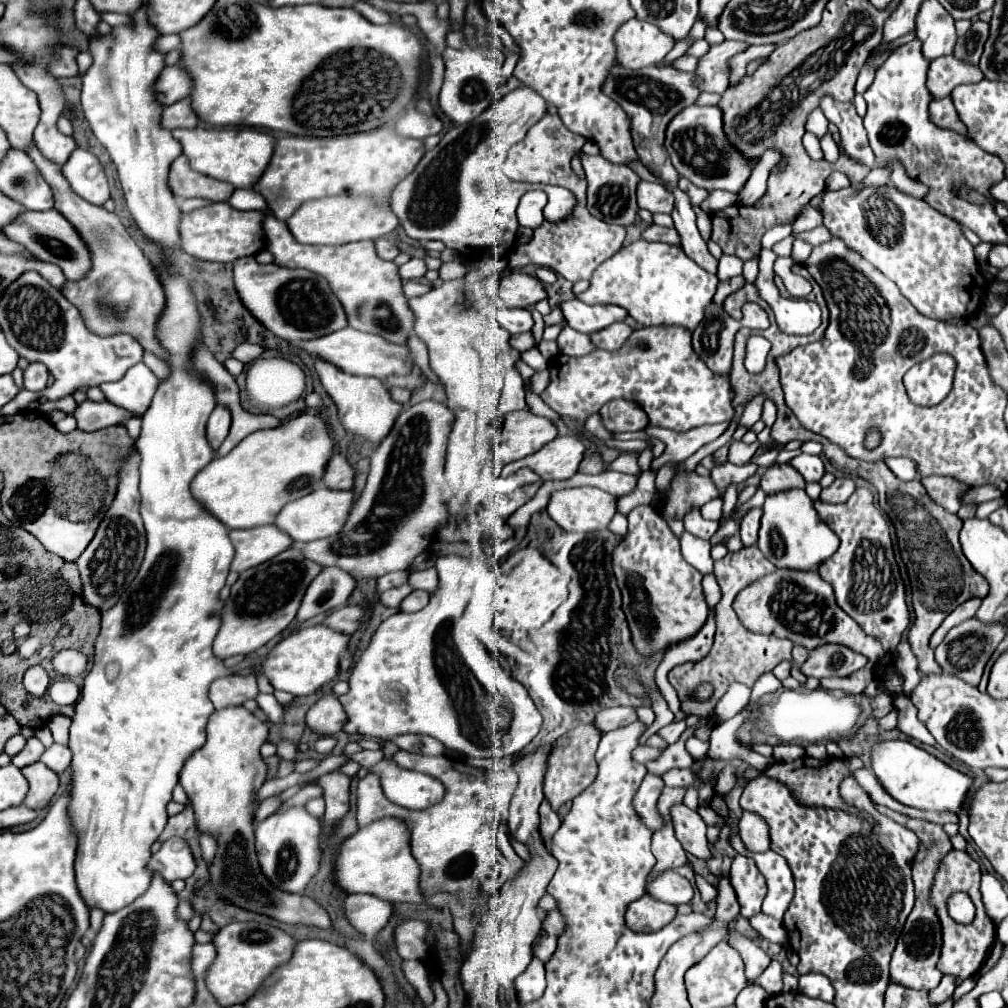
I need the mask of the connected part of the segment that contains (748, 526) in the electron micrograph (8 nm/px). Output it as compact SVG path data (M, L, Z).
M761 507L751 509L743 523L741 523L741 541L745 547L757 543L757 531L759 531L759 521L761 521Z

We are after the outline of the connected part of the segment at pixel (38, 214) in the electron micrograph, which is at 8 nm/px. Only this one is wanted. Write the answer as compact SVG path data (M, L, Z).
M55 209L23 211L21 217L17 217L17 221L5 225L5 235L9 239L17 241L19 245L25 245L25 249L29 249L29 253L33 253L33 257L59 265L67 279L73 279L73 281L81 279L91 267L91 259L89 259L89 251L87 251L85 243L81 241L81 237L73 229L73 225Z

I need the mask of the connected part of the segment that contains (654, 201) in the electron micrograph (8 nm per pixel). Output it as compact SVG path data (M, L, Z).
M641 181L641 185L637 185L637 205L651 213L671 213L673 195L661 183Z

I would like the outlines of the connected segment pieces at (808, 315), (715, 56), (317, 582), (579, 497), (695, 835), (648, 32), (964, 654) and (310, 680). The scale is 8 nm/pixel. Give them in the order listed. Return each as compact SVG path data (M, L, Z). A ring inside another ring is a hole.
M763 249L759 255L759 277L755 281L759 295L769 303L781 331L789 335L811 335L821 325L821 309L807 299L783 299L773 283L773 263L777 253Z
M723 41L717 45L711 45L709 51L699 57L699 65L695 69L697 73L697 85L701 85L703 93L723 93L729 81L729 67L727 61L735 53L747 49L743 41Z
M325 567L309 585L297 613L297 621L307 621L323 611L345 605L355 589L355 579L339 567Z
M597 487L555 491L547 507L551 519L565 531L607 529L617 513L617 497Z
M679 803L671 809L671 817L673 817L673 825L675 825L675 835L681 843L681 847L699 857L699 859L711 859L711 851L709 851L709 843L705 837L705 823L701 821L701 815L695 813L693 809L689 809L687 805Z
M639 19L623 23L613 41L617 45L617 63L627 69L657 65L675 45L673 37L667 37L655 25Z
M975 617L973 619L967 619L967 621L963 621L961 625L953 627L947 633L947 637L943 639L943 643L935 649L935 661L941 665L941 669L945 673L957 675L963 681L967 681L969 685L979 685L983 667L989 661L991 653L995 651L997 643L1005 637L1005 633L1007 633L1007 629L1003 627L1003 623L983 625L981 621L975 621Z
M327 625L307 627L281 639L273 647L273 651L269 653L263 665L263 673L275 689L289 691L295 697L305 697L315 693L323 685L331 683L337 677L339 659L341 659L341 653L347 649L347 645L349 645L349 635L345 633L337 633Z

